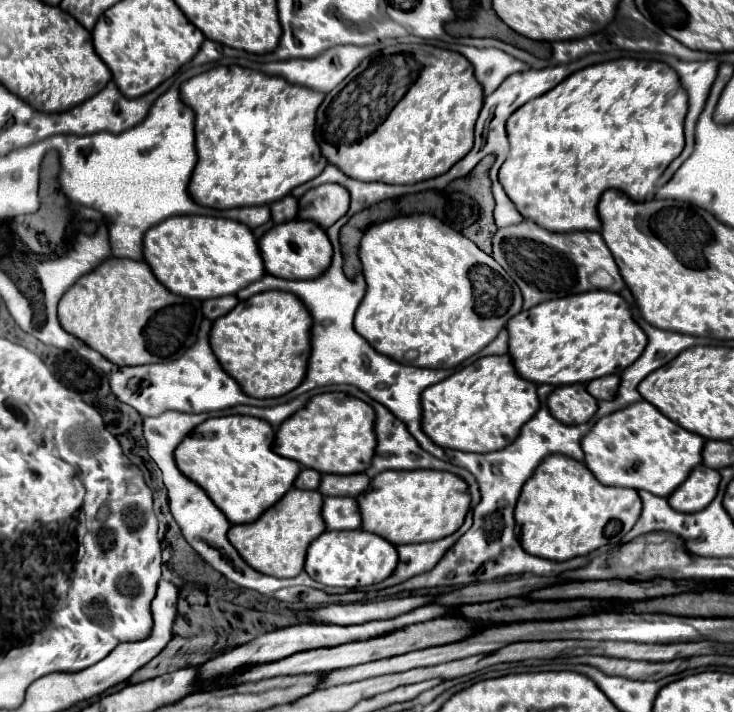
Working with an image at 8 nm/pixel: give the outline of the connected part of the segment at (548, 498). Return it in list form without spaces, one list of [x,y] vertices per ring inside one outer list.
[[[551,454],[537,466],[521,490],[515,506],[517,538],[525,552],[563,562],[575,556],[587,556],[601,546],[619,544],[635,526],[639,514],[641,498],[635,490],[603,486],[583,462],[563,454]]]

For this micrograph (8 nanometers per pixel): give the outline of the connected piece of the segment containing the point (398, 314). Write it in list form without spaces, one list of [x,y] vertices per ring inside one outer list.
[[[431,214],[399,216],[367,228],[361,238],[359,258],[367,294],[355,314],[355,330],[383,356],[419,368],[455,368],[493,342],[499,330],[521,312],[519,286],[469,238]]]

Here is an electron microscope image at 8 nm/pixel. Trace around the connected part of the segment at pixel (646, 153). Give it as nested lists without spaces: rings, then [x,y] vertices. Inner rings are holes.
[[[619,58],[587,66],[563,80],[547,94],[523,104],[509,120],[511,152],[499,170],[499,182],[523,218],[551,232],[601,230],[597,202],[609,188],[623,190],[635,200],[645,200],[657,178],[681,154],[685,146],[683,120],[687,92],[679,76],[665,62]]]

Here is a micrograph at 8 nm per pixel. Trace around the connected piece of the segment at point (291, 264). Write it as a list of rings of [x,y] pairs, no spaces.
[[[291,220],[273,226],[263,238],[259,238],[259,252],[265,270],[277,278],[287,278],[287,280],[317,278],[327,270],[333,256],[333,248],[325,230],[309,220]]]

